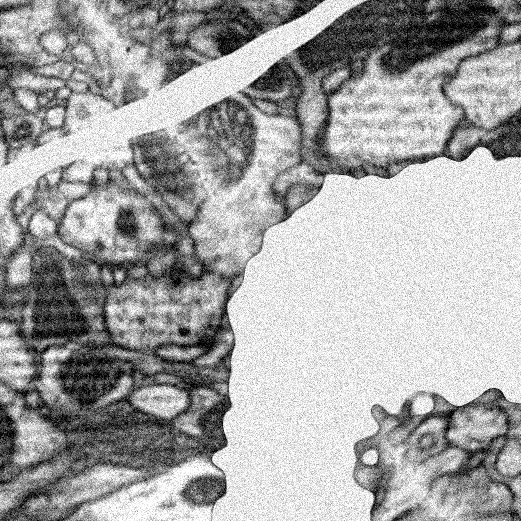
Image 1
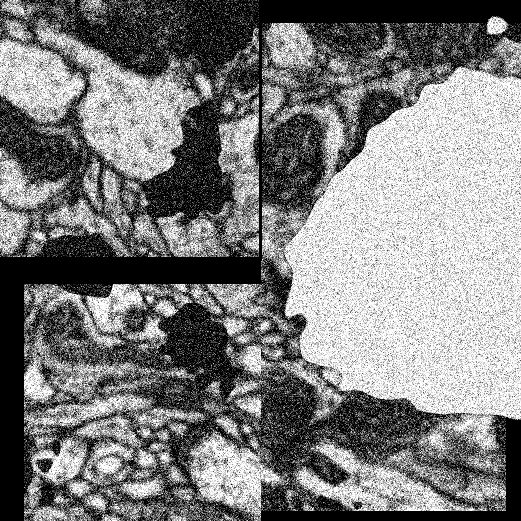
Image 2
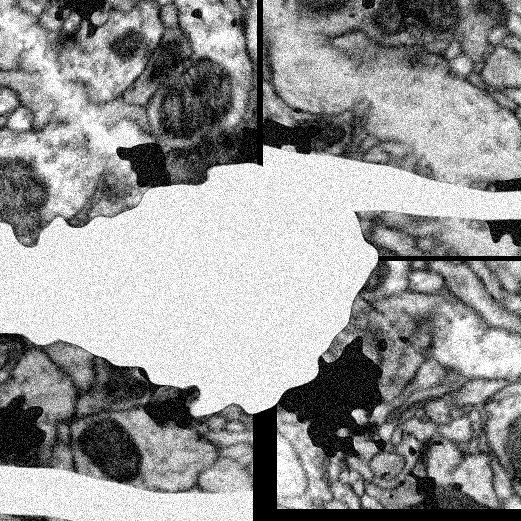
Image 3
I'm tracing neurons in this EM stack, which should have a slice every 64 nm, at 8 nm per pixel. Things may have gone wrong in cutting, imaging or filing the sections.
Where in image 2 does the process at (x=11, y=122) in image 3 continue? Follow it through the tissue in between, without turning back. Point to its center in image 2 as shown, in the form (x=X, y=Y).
(x=275, y=354)

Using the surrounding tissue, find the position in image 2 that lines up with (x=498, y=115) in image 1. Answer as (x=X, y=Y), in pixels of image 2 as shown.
(x=27, y=108)

